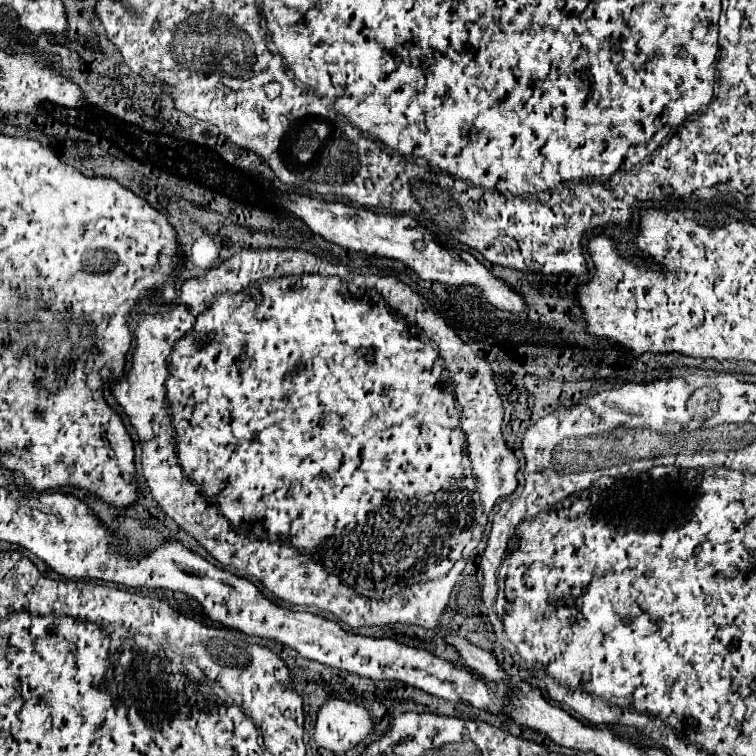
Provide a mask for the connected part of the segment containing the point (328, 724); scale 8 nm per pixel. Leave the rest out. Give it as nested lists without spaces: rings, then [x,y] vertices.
[[[332,698],[318,710],[314,742],[332,754],[346,754],[374,730],[376,720],[366,708],[342,698]]]

